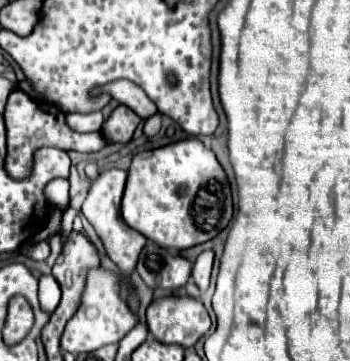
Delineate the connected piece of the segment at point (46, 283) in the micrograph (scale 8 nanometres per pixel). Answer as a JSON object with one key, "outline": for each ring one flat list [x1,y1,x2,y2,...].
{"outline":[[41,276,39,278,39,304,43,312,53,314,59,304,59,298,61,298,61,290,59,290,57,280,53,276]]}

